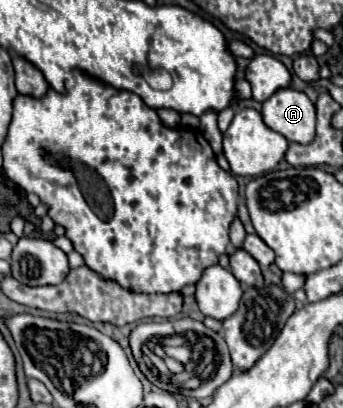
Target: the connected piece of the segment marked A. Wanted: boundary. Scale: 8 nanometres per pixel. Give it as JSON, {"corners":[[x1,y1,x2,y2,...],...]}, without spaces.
{"corners":[[278,89,262,103,262,119,290,143,308,145,314,141,316,107,302,91]]}

